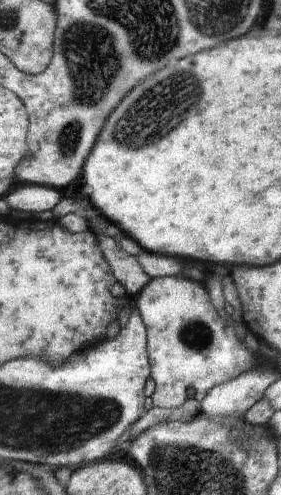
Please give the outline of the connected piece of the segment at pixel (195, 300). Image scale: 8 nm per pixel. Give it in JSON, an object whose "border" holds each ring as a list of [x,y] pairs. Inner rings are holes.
{"border":[[[166,276],[149,278],[149,281],[134,299],[149,333],[149,362],[151,377],[155,381],[152,401],[159,407],[179,408],[190,398],[201,400],[206,392],[216,384],[234,379],[244,371],[258,367],[258,353],[254,353],[244,342],[234,335],[234,327],[228,325],[212,307],[208,291],[200,282],[186,276]]]}

